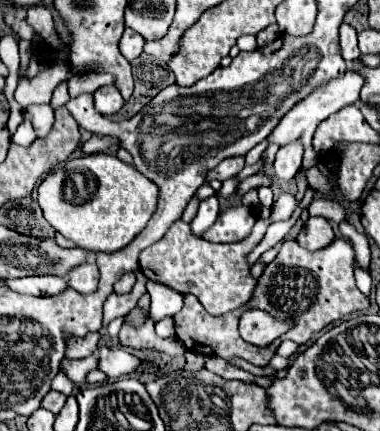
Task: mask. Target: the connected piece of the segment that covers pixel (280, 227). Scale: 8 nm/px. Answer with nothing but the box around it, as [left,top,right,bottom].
[248,208,302,264]

